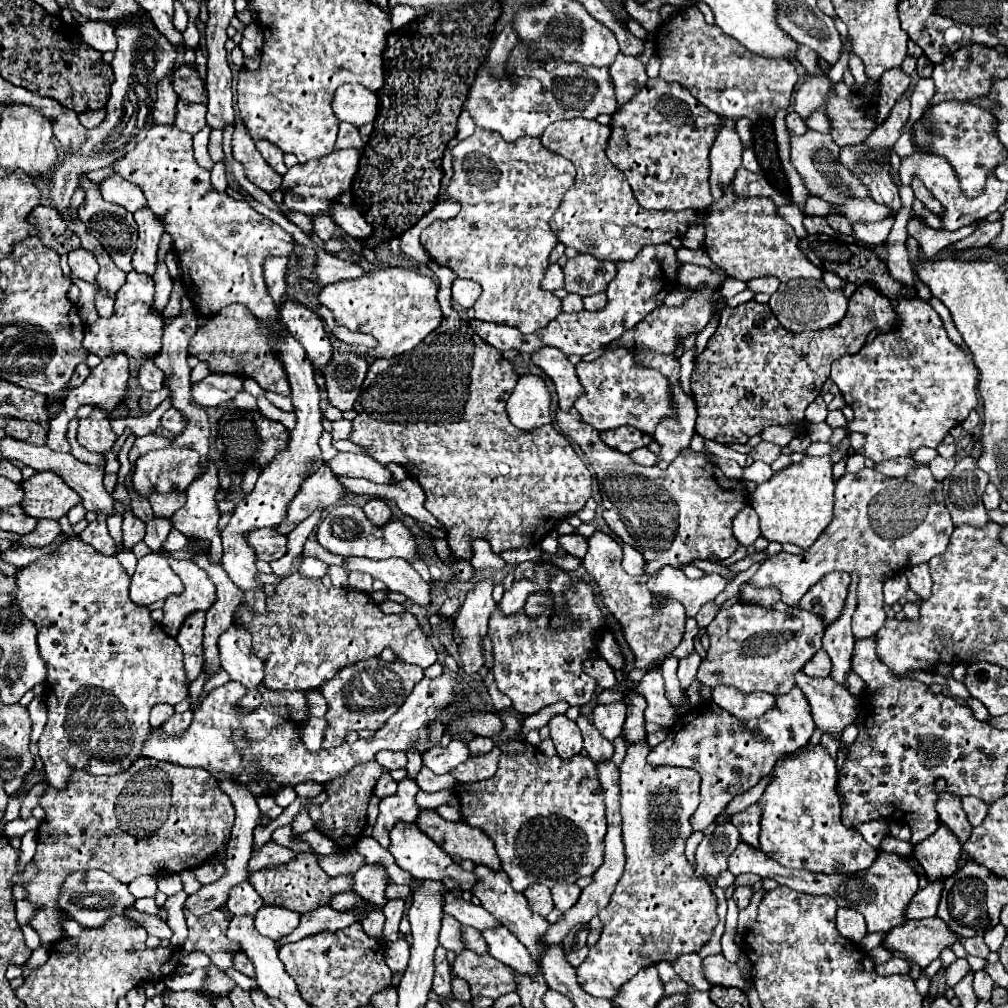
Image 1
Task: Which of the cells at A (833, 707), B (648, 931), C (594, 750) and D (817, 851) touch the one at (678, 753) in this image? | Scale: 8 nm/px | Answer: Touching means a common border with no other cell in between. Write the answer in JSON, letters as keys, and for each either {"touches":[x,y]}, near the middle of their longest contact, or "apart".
{"A":{"touches":[808,705]},"B":{"touches":[684,767]},"C":"apart","D":{"touches":[776,762]}}

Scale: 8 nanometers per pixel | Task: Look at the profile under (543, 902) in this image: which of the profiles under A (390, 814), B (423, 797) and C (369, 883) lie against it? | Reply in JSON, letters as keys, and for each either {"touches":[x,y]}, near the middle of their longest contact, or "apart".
{"A":"apart","B":"apart","C":"apart"}

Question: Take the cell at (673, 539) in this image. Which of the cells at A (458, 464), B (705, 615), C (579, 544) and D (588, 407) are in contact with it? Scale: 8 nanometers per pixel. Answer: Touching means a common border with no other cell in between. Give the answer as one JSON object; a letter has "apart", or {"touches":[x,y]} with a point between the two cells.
{"A":{"touches":[588,465]},"B":"apart","C":"apart","D":{"touches":[585,421]}}

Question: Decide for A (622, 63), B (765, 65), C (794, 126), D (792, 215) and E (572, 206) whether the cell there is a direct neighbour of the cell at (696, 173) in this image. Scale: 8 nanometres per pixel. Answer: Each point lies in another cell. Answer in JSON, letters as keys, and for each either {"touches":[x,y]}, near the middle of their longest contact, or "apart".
{"A":{"touches":[634,94]},"B":{"touches":[693,96]},"C":"apart","D":"apart","E":{"touches":[631,187]}}

